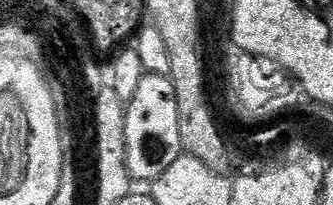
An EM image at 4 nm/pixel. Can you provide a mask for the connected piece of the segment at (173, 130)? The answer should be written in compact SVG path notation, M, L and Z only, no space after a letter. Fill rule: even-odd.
M146 72L125 110L125 147L127 169L134 182L153 183L184 156L180 133L180 105L176 87L169 75Z

